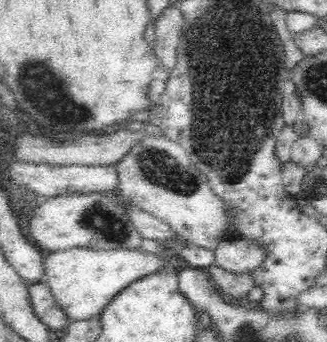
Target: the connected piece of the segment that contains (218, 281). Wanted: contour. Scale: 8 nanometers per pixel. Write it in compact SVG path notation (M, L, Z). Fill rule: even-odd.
M215 264L205 268L204 271L217 289L221 289L230 295L231 301L246 299L248 291L257 286L251 272L229 272Z

